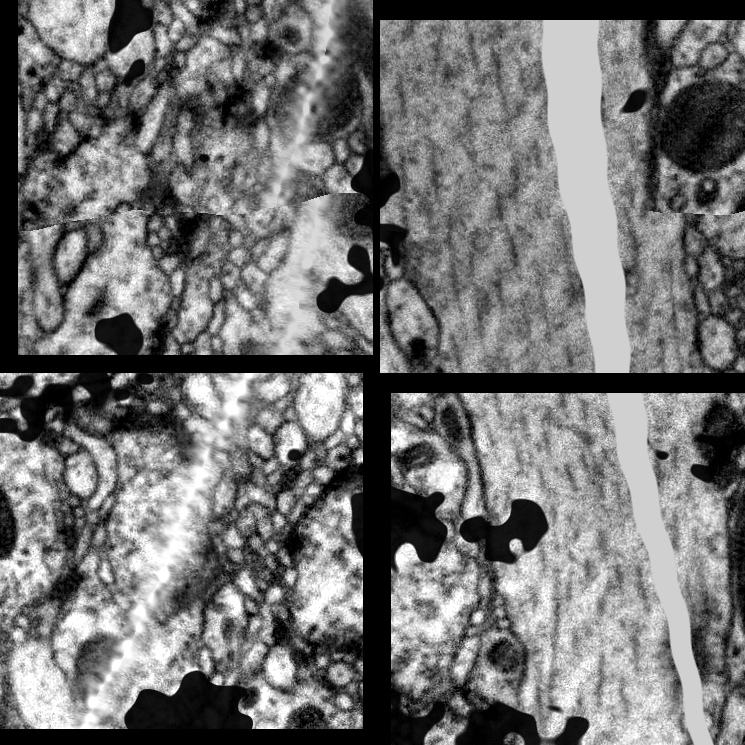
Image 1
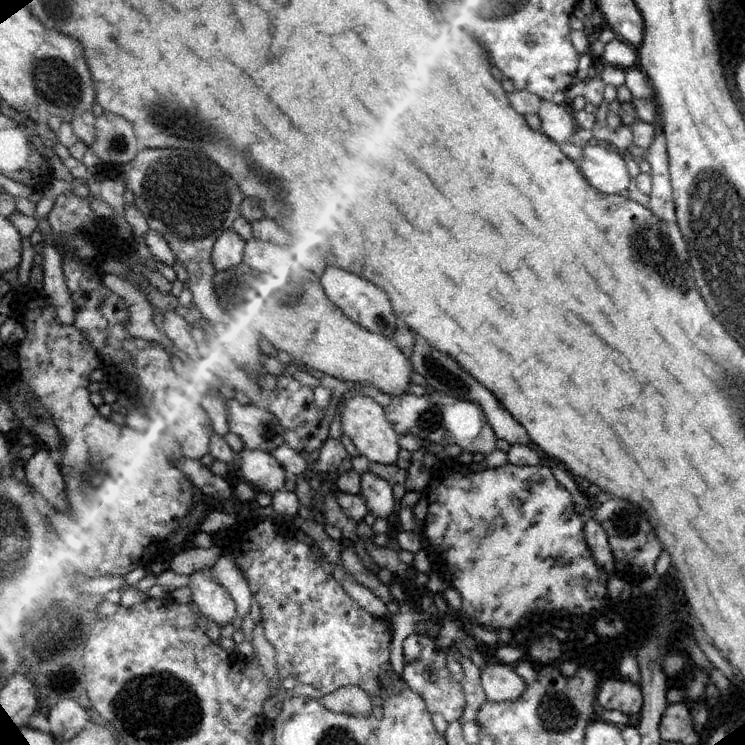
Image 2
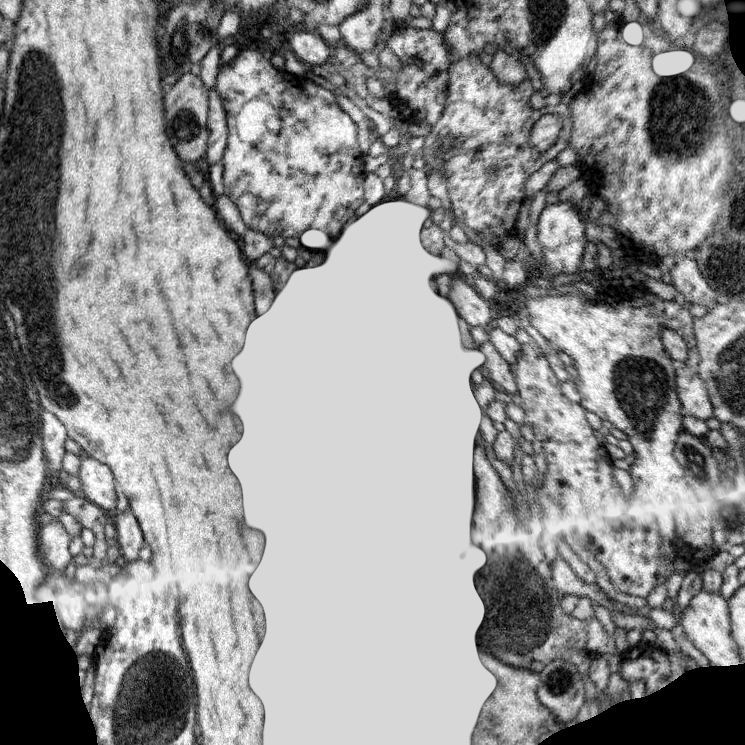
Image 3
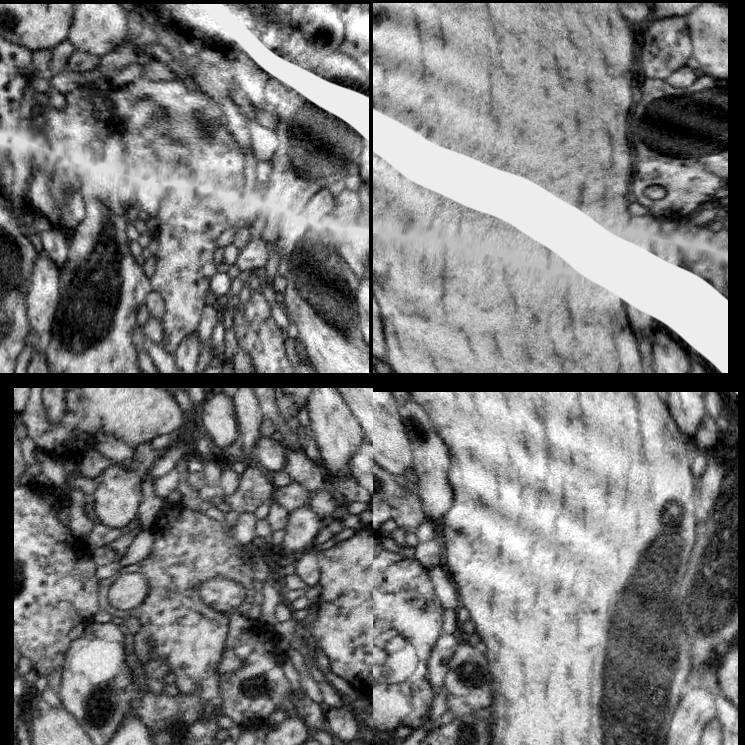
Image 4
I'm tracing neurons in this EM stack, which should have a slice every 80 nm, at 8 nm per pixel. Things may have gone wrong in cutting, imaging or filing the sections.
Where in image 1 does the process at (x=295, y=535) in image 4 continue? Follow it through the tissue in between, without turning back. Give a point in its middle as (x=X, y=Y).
(x=291, y=442)

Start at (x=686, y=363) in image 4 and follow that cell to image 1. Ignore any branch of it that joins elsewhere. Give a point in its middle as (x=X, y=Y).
(x=719, y=341)

